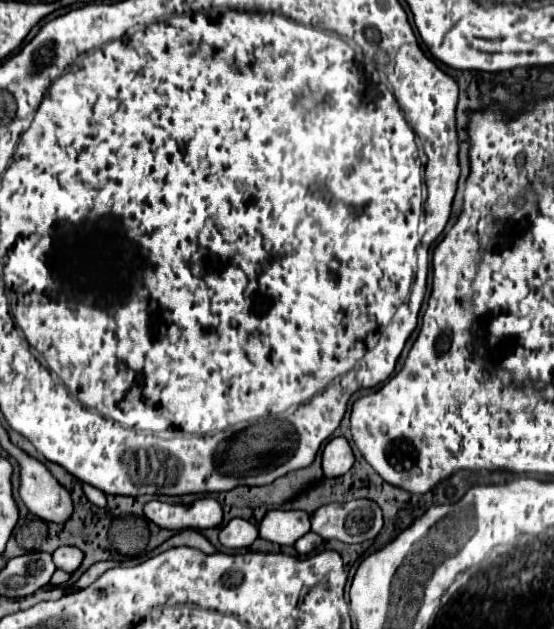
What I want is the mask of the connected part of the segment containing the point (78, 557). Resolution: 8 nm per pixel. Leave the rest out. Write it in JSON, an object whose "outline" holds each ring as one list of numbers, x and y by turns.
{"outline":[[58,547,54,553,52,553,52,559,54,559,54,565,66,573,72,573,78,569,78,565,82,563,82,551,76,549,76,547]]}

